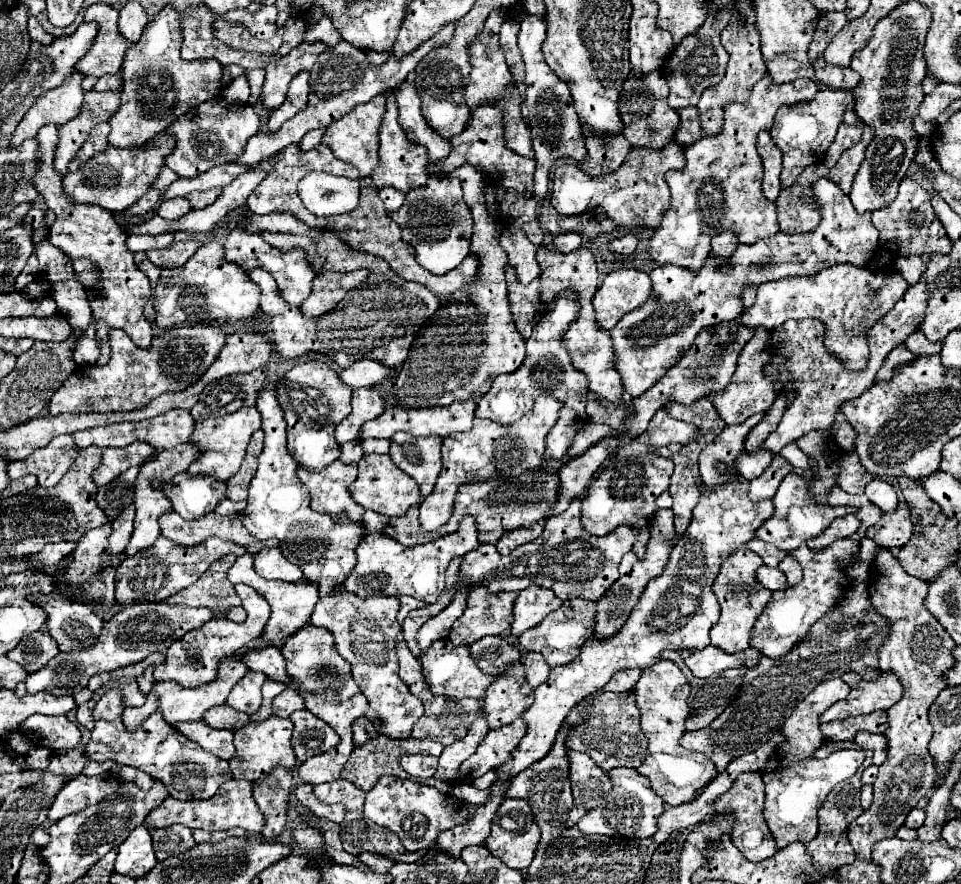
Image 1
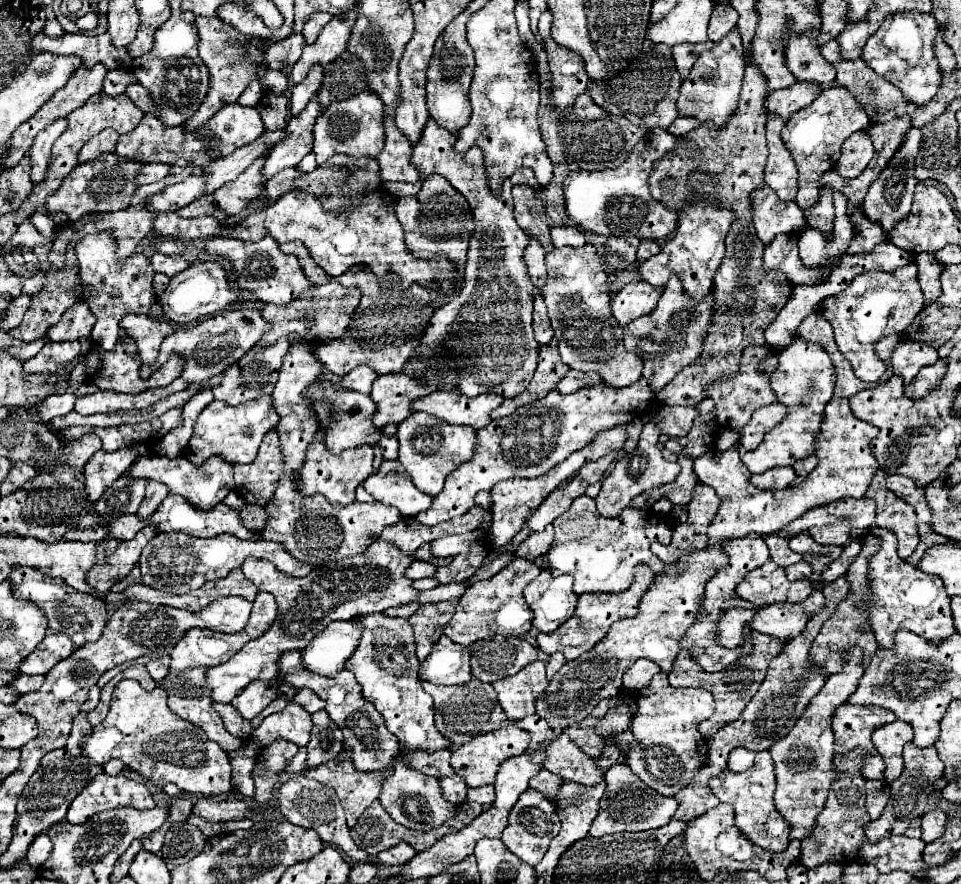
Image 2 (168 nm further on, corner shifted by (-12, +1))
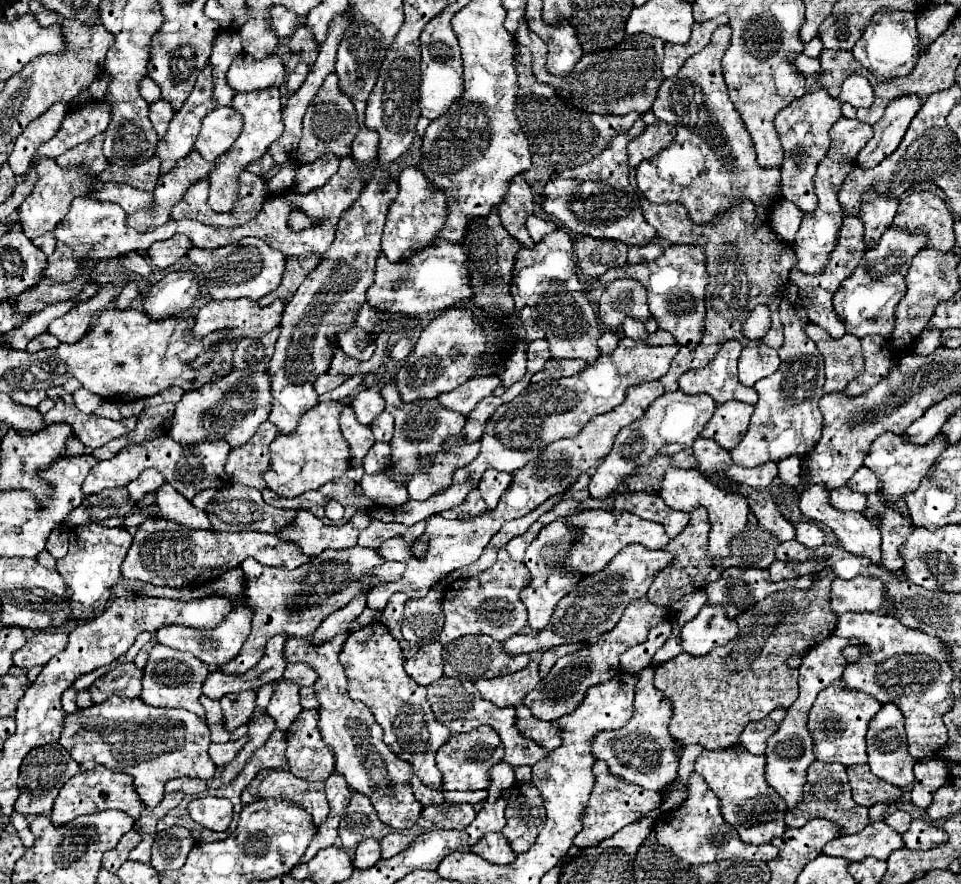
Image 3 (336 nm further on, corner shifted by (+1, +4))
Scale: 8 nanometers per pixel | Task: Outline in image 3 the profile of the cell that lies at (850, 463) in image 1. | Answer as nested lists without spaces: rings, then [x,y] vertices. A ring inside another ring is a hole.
[[[875,494],[867,496],[867,506],[877,508],[879,516],[881,516],[881,536],[883,536],[881,566],[887,568],[889,572],[903,570],[903,558],[899,554],[899,546],[907,540],[907,536],[913,530],[911,520],[905,518],[903,514],[899,514],[897,510],[881,506],[881,502]]]

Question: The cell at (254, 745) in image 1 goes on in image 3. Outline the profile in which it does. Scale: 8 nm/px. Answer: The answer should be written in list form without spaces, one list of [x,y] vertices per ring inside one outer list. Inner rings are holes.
[[[277,680],[273,682],[273,696],[267,704],[267,714],[277,722],[279,730],[287,730],[291,722],[299,716],[301,704],[299,704],[299,684],[291,680]]]

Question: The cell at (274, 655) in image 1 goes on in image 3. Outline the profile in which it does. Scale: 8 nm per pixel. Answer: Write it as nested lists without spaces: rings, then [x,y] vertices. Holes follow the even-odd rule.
[[[339,634],[319,648],[305,644],[301,638],[289,638],[285,646],[285,658],[287,662],[307,662],[319,674],[319,680],[313,686],[317,700],[321,702],[319,730],[335,754],[335,772],[341,774],[355,792],[365,794],[373,802],[381,822],[395,830],[409,830],[423,810],[409,786],[409,776],[413,772],[409,762],[401,762],[389,750],[389,746],[385,746],[383,728],[373,718],[371,710],[363,702],[349,698],[345,670],[339,662],[339,652],[345,644],[345,638],[349,638],[349,634]]]

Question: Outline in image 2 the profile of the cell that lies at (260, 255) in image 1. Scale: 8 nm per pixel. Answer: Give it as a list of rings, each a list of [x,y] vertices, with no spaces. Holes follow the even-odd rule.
[[[212,237],[206,245],[210,255],[218,255],[232,263],[232,275],[238,281],[238,287],[248,289],[256,295],[256,299],[272,305],[288,305],[298,293],[306,289],[314,289],[302,267],[298,265],[298,257],[286,255],[280,251],[280,245],[272,237],[264,237],[262,241],[234,241],[230,237]]]

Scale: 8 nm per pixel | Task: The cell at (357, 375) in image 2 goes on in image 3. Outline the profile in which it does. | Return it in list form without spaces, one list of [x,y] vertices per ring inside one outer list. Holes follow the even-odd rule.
[[[321,374],[317,380],[315,380],[315,392],[321,396],[321,394],[325,394],[325,392],[331,392],[333,388],[337,388],[337,386],[341,386],[343,382],[345,382],[347,378],[345,376],[331,376],[331,374]]]

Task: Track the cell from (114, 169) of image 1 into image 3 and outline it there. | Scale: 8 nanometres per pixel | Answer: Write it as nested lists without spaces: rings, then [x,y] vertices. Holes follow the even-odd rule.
[[[37,158],[33,160],[35,172],[37,172],[37,184],[33,186],[31,194],[25,198],[23,206],[19,206],[19,224],[23,226],[23,232],[27,238],[37,238],[45,232],[51,232],[57,222],[61,222],[61,218],[65,218],[65,214],[69,212],[69,206],[73,202],[75,196],[89,196],[93,194],[91,190],[91,180],[95,180],[93,176],[89,176],[85,172],[85,168],[71,168],[65,170],[61,166],[57,166],[57,162],[53,158]]]

